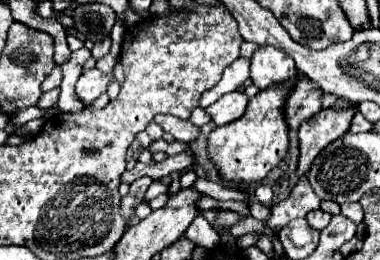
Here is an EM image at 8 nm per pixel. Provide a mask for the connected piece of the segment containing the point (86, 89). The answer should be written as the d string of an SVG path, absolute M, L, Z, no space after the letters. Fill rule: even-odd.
M90 69L88 73L82 73L78 83L76 83L76 93L78 97L88 105L102 93L106 93L108 85L114 81L114 69L110 73L102 73L100 69Z

